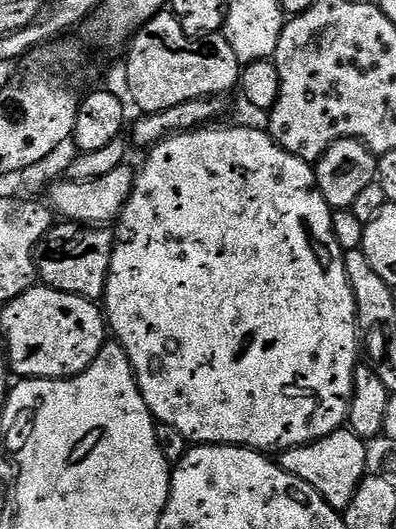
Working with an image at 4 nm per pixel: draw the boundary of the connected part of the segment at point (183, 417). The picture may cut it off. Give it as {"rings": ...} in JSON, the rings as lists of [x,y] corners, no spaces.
{"rings":[[[207,126],[196,128],[192,132],[180,132],[176,136],[169,136],[166,140],[154,145],[145,153],[146,161],[142,169],[137,169],[134,178],[134,189],[124,206],[124,210],[116,221],[114,232],[114,249],[112,262],[106,279],[106,294],[104,297],[104,319],[112,333],[113,339],[121,344],[128,354],[130,365],[134,367],[134,377],[138,380],[138,388],[142,392],[144,402],[150,407],[158,424],[167,424],[176,430],[191,445],[200,444],[237,444],[239,448],[252,448],[263,454],[281,454],[290,448],[301,444],[311,444],[328,434],[338,431],[350,419],[350,403],[354,389],[354,371],[360,362],[360,337],[358,335],[358,311],[356,298],[352,294],[352,286],[348,286],[348,274],[344,274],[344,253],[340,242],[336,242],[336,234],[332,230],[334,212],[330,203],[322,197],[318,189],[318,179],[314,176],[314,168],[305,164],[300,158],[288,154],[270,137],[269,131],[258,128],[218,128],[222,126]]]}

